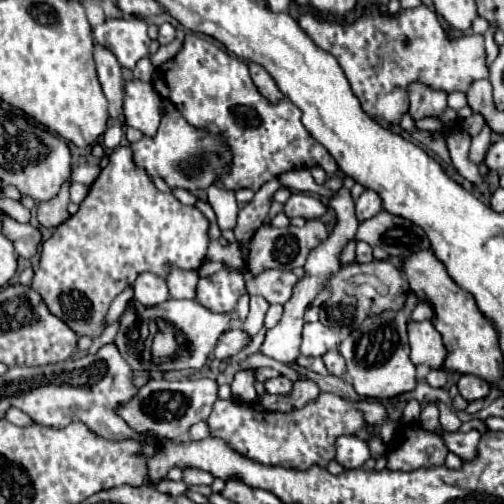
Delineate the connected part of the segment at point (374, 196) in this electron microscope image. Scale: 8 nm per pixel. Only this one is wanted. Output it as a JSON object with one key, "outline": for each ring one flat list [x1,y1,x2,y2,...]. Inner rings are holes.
{"outline":[[365,190,359,200,355,202,355,212,357,212,357,220,365,222,369,218,373,218,375,214,379,214,383,210,383,202,379,198,377,192,373,190]]}

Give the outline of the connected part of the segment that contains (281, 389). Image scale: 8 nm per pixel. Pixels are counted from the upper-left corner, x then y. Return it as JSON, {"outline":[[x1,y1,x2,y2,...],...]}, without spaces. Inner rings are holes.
{"outline":[[285,376,269,378,269,380,265,380,265,390,267,390,267,394,289,394,291,382]]}

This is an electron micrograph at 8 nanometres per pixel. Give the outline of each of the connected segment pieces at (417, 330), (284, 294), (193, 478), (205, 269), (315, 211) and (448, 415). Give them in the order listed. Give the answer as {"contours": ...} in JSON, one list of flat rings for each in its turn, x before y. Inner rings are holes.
{"contours":[[[431,320,427,322,407,322,409,346,411,346,411,362,413,364,429,364,431,368,441,368,447,356,447,350,441,342,441,334,433,328]],[[263,270,263,274,245,276,245,290,263,296,269,304,285,304,291,298,293,282,283,280,283,270]],[[183,470,183,480,187,482,187,486,191,484,205,484,205,486,211,486,213,482,213,476,209,472,203,472,203,470]],[[205,262,205,264,199,268,199,274,201,274,201,276,209,276,209,274,217,272,219,268,227,268,227,270,239,270,239,272,247,272,247,268,245,268,245,266,241,266,241,268,233,268,233,266,229,266,229,264,221,264,221,262]],[[295,192,285,202,285,214,289,218,301,216,305,220,315,220,315,218,321,218,325,212,327,212,327,206,317,196,313,196,313,194]],[[435,402,437,408,439,408,439,422,441,422,441,428,445,432,457,432,459,426,461,426,461,420,457,418,457,414,445,404,445,402]]]}

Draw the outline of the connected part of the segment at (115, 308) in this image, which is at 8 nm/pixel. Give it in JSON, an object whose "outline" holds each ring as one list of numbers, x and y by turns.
{"outline":[[130,285,113,300,106,316,107,327,110,326,120,317,120,315,123,313,123,311,128,305,128,302,132,299,132,297,133,286]]}

